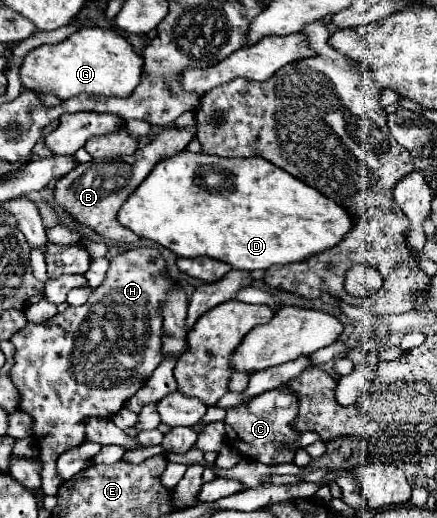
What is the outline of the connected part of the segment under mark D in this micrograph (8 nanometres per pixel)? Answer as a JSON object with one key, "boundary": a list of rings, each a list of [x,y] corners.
{"boundary":[[[182,151],[174,157],[164,157],[158,161],[146,181],[142,181],[142,185],[120,207],[118,223],[134,231],[138,237],[156,241],[178,257],[204,255],[224,261],[232,269],[244,271],[304,261],[314,253],[334,247],[352,227],[352,219],[346,209],[326,199],[316,189],[304,185],[284,169],[270,165],[266,159],[226,159],[192,151]]]}

